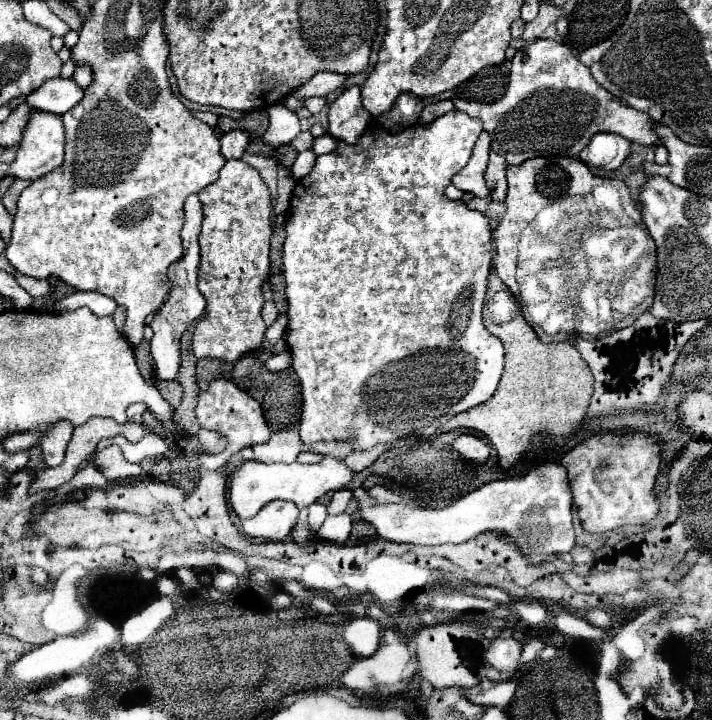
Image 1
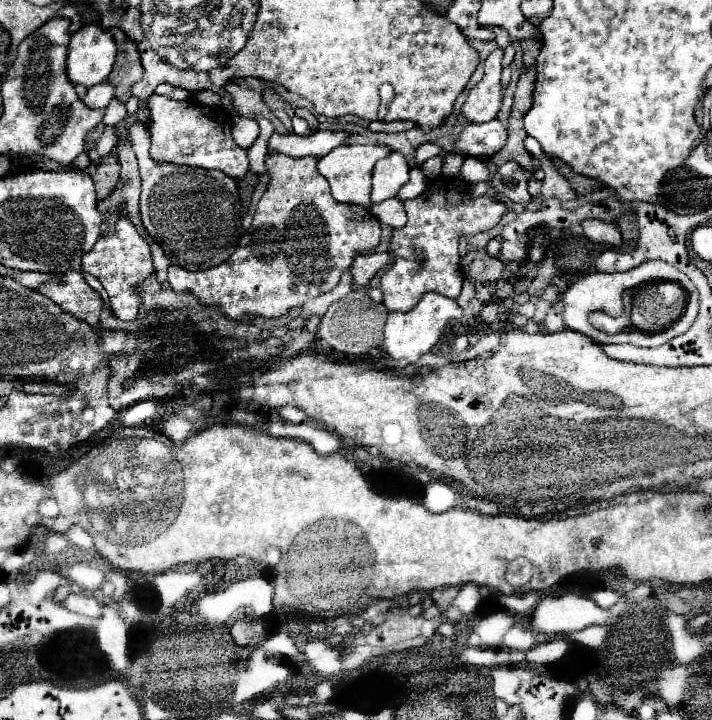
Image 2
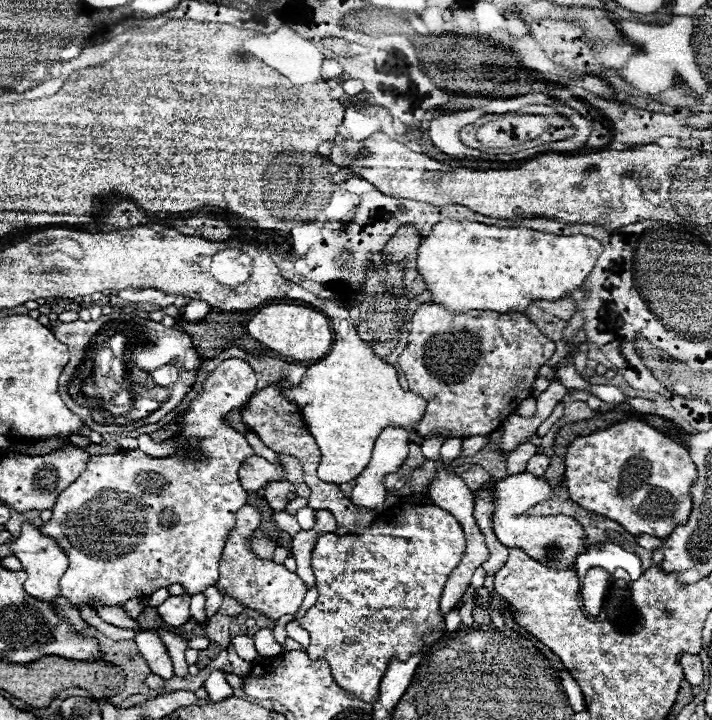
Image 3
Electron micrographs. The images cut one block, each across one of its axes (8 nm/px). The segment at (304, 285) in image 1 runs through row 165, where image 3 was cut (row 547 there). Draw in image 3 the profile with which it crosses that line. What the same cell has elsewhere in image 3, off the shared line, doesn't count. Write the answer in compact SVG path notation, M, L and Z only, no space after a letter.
M394 504L380 512L370 528L356 534L336 536L324 534L318 538L312 552L312 568L316 574L318 602L302 616L294 618L310 632L310 660L326 660L334 682L350 696L374 704L378 684L386 674L392 658L408 660L412 652L422 650L422 634L430 628L446 628L440 616L440 596L450 572L460 564L466 550L466 538L458 520L438 506Z

